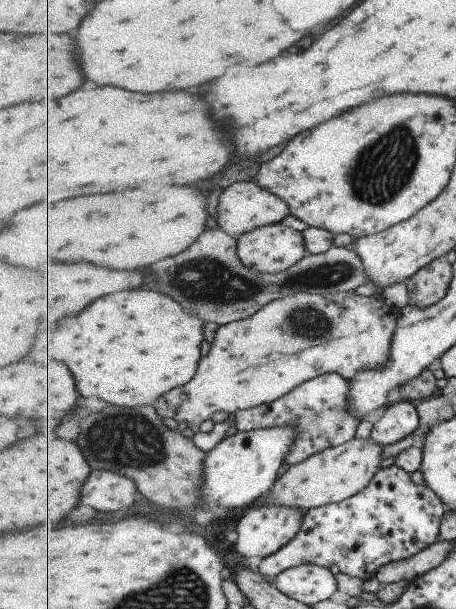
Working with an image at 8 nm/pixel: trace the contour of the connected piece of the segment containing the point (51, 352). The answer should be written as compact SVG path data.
M155 286L131 289L115 295L105 295L91 303L81 315L65 319L61 329L43 330L35 334L35 341L23 359L37 361L61 361L71 369L81 397L97 397L110 404L123 407L151 406L172 389L191 382L200 370L204 351L203 324L196 312L189 311L185 303L159 292Z

